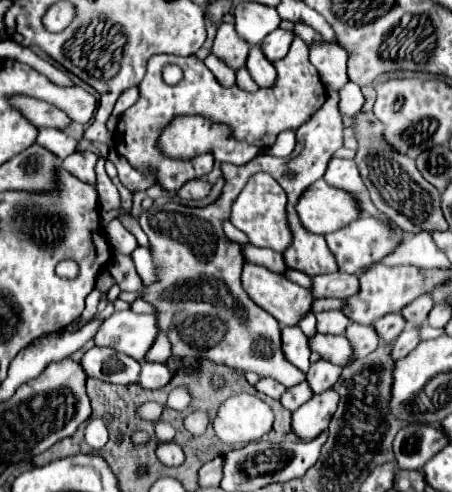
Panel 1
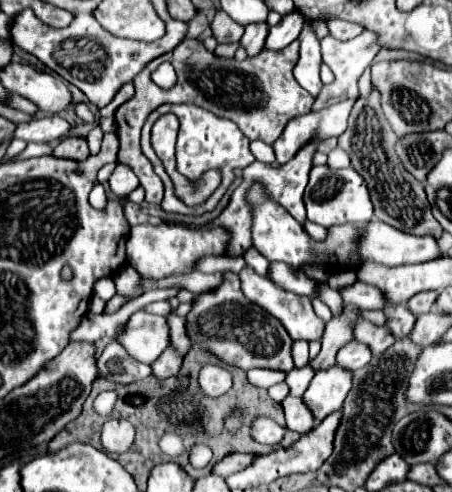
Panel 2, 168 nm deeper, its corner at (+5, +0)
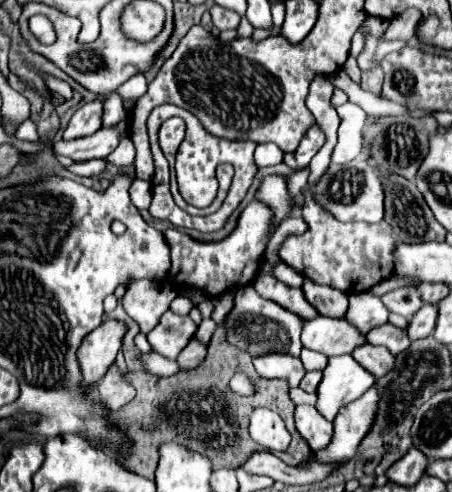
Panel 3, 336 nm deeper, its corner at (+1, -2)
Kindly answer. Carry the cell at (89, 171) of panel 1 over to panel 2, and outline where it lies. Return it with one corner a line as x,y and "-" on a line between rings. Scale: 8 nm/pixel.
69,136
55,146
53,154
57,158
87,158
87,154
89,154
87,140
81,136

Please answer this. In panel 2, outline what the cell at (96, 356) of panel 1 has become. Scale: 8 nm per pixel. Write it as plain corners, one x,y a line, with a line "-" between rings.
111,342
97,358
99,376
107,376
117,384
131,384
151,376
151,366
135,362
119,342

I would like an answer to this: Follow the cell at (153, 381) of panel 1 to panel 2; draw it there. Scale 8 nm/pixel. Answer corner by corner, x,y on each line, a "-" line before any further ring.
169,346
161,354
161,358
157,358
155,364
151,364
153,376
157,376
157,378
171,378
171,376
175,376
179,372
181,364
183,364
183,354
179,354
173,346

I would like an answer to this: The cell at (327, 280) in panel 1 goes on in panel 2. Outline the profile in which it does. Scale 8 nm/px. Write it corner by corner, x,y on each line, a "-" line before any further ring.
355,282
349,288
341,290
343,302
355,302
355,306
363,310
383,310
387,306
387,300
383,292
377,286
365,284
365,282

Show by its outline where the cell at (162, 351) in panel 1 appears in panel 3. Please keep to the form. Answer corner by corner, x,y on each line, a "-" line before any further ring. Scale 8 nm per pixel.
209,318
209,320
203,320
199,326
197,326
197,332
195,332
195,340
203,340
203,344
207,344
209,340
211,340
211,334
213,334
213,330
217,328
217,324

